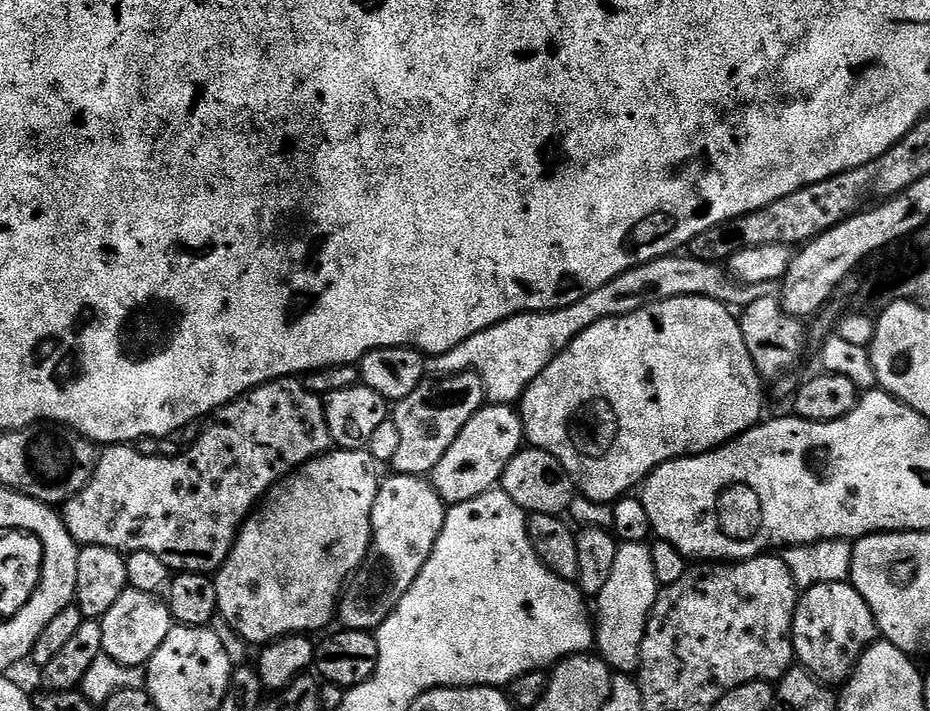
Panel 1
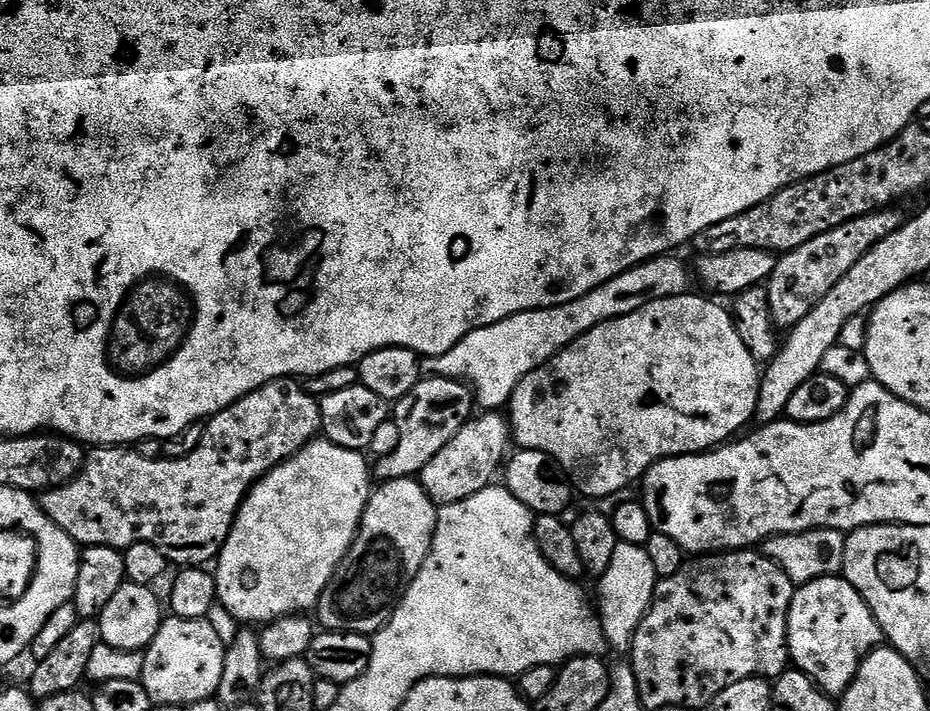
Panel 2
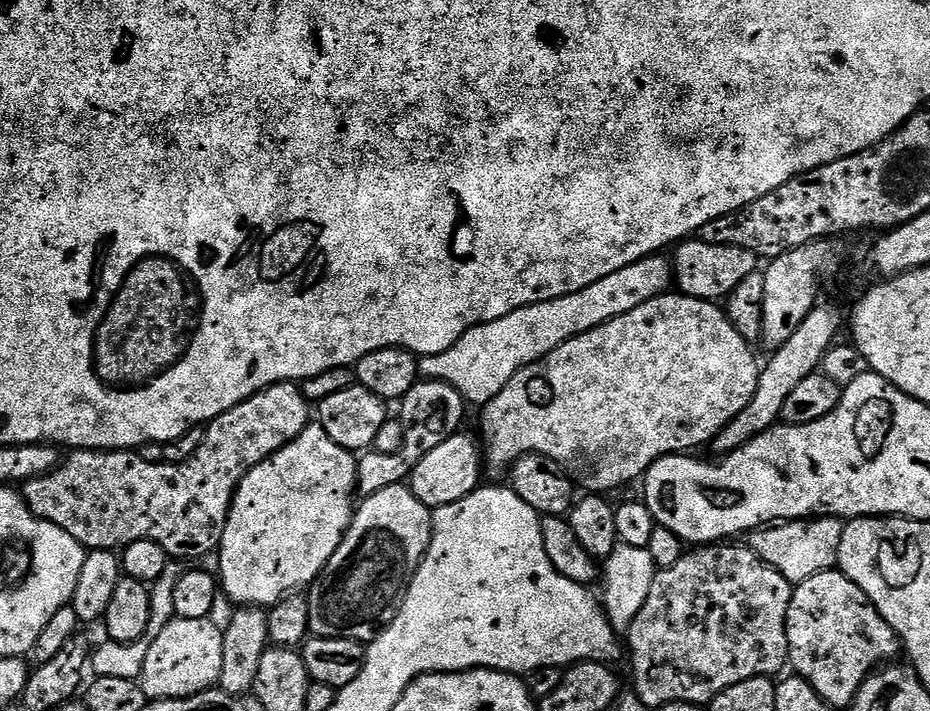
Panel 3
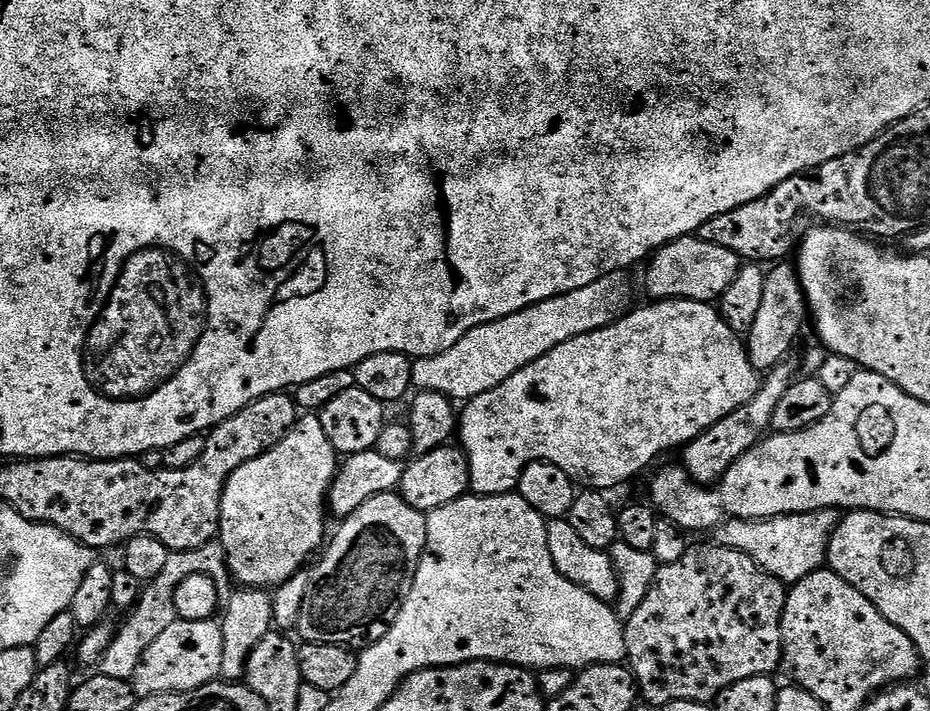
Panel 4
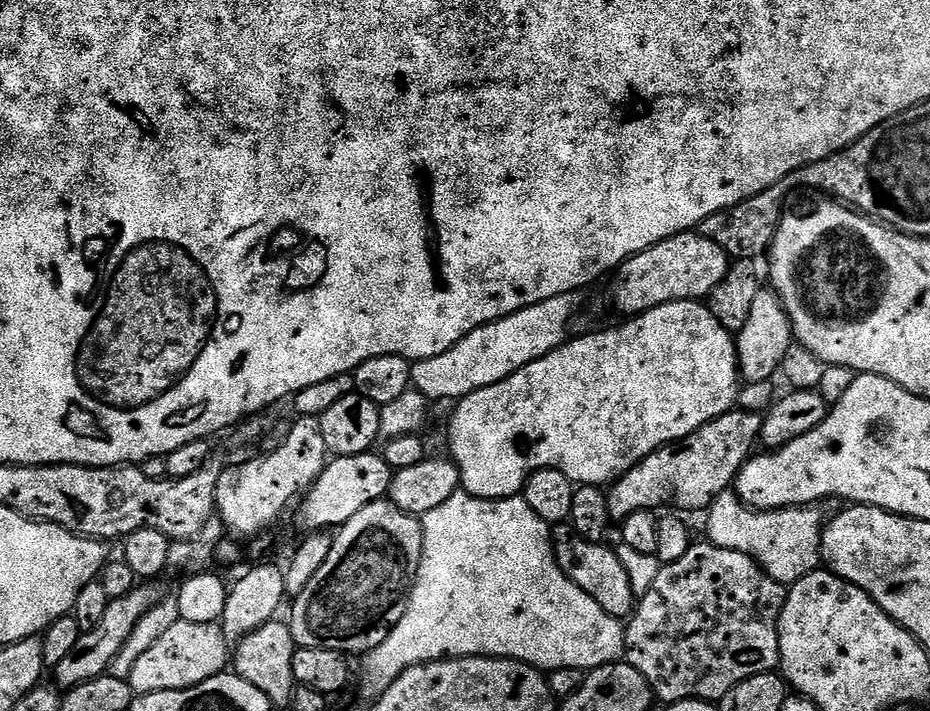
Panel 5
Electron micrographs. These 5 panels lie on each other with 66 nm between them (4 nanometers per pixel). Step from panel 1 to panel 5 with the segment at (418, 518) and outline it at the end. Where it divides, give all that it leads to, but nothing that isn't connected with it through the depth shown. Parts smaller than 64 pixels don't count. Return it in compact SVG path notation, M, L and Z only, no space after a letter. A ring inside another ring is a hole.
M391 499L375 500L370 506L358 510L350 522L335 533L330 558L322 562L318 574L306 582L306 590L291 601L290 627L301 648L325 648L345 654L367 654L392 632L392 627L406 614L408 594L416 583L418 566L422 558L424 525L409 512L393 504Z

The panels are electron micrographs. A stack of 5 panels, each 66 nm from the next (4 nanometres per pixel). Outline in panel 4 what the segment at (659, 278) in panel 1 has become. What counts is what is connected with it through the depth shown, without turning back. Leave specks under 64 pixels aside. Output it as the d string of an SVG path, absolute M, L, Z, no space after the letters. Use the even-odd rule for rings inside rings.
M614 272L598 278L598 282L590 282L590 286L582 286L582 290L570 290L570 294L538 302L526 310L470 330L457 344L450 346L450 350L413 359L413 385L421 392L437 392L456 402L467 402L478 398L478 394L486 394L486 390L494 390L494 386L506 382L506 378L554 350L554 346L602 330L625 315L634 301L632 284L624 278L624 272Z

